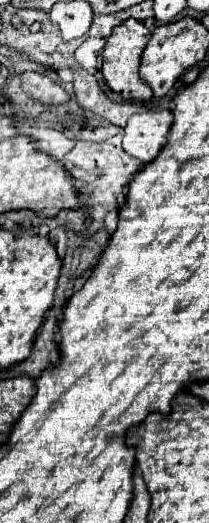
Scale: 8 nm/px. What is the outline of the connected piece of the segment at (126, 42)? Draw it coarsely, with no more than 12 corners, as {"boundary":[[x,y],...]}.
{"boundary":[[124,20],[106,38],[104,80],[128,102],[152,98],[138,74],[150,30]]}

